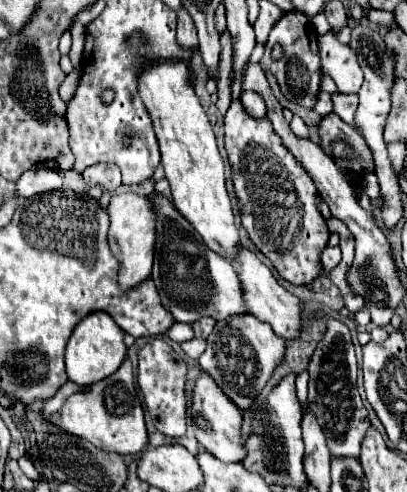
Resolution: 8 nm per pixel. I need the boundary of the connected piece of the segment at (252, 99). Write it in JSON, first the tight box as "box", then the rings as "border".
{"box":[240,91,266,117],"border":[[[250,91],[240,93],[240,103],[252,117],[264,117],[266,115],[266,105],[264,105],[262,97],[258,97],[258,93],[250,93]]]}

